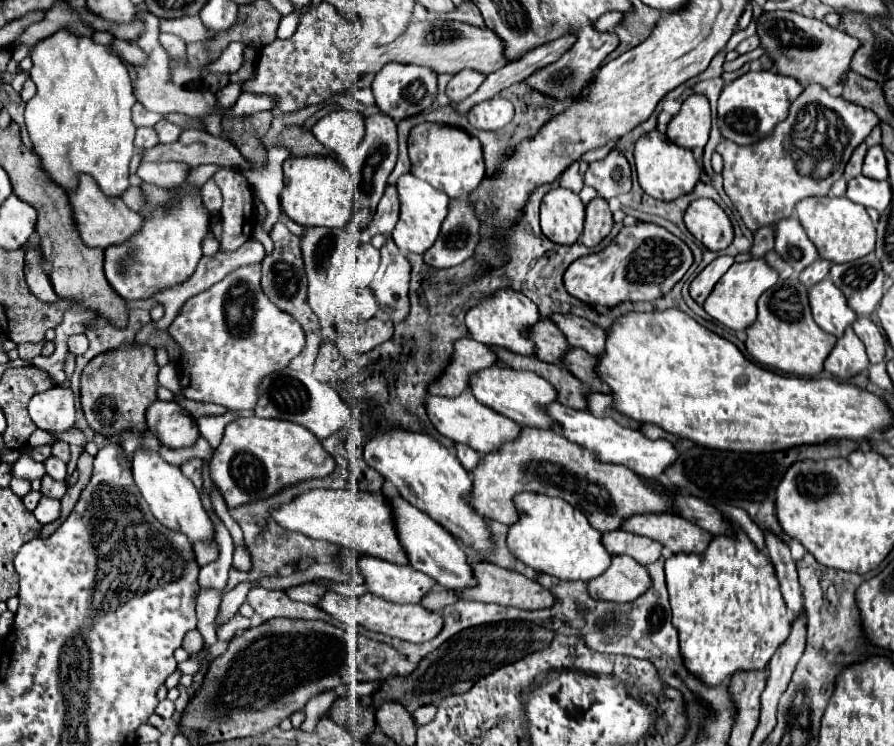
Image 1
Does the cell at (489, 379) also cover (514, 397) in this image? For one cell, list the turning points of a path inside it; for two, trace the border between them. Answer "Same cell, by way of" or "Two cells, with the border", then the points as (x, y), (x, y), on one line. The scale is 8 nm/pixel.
Same cell, by way of (506, 388)

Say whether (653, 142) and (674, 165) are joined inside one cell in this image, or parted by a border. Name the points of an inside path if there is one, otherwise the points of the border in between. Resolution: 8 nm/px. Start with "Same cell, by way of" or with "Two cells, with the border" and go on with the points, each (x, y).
Same cell, by way of (654, 159)

